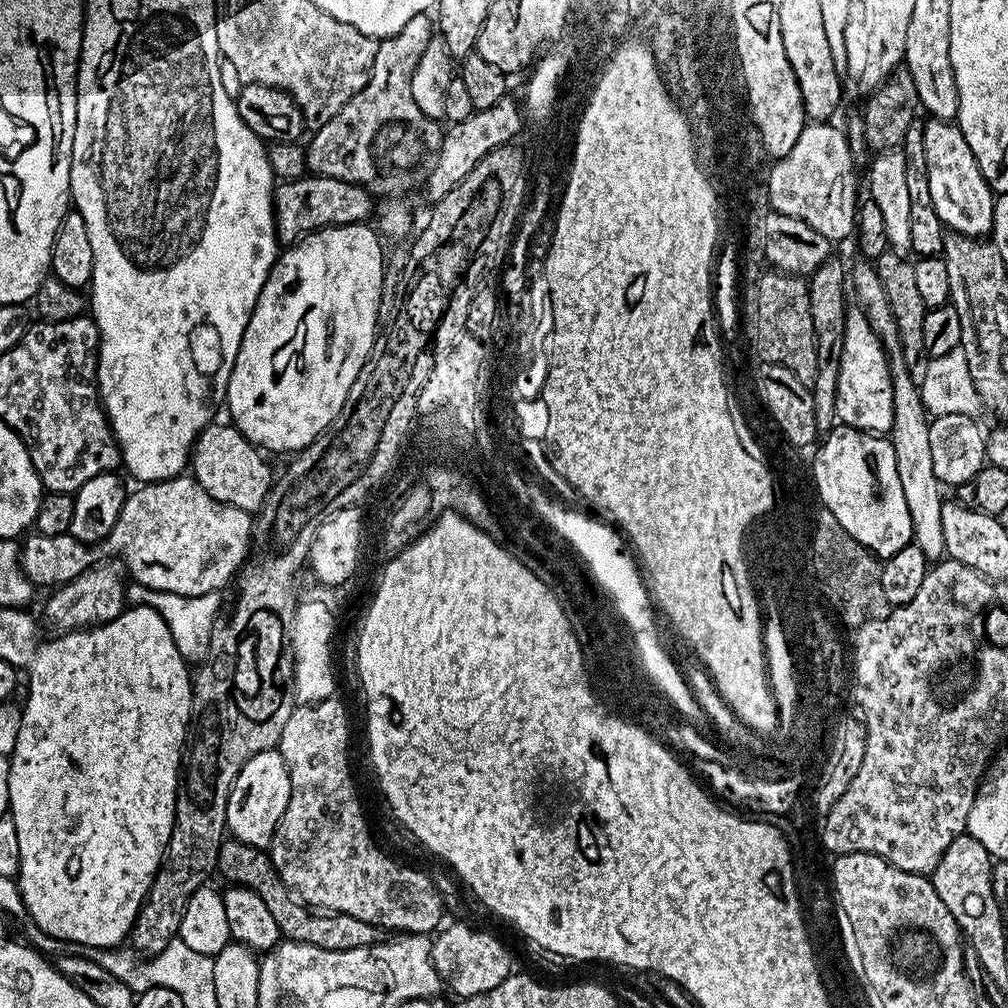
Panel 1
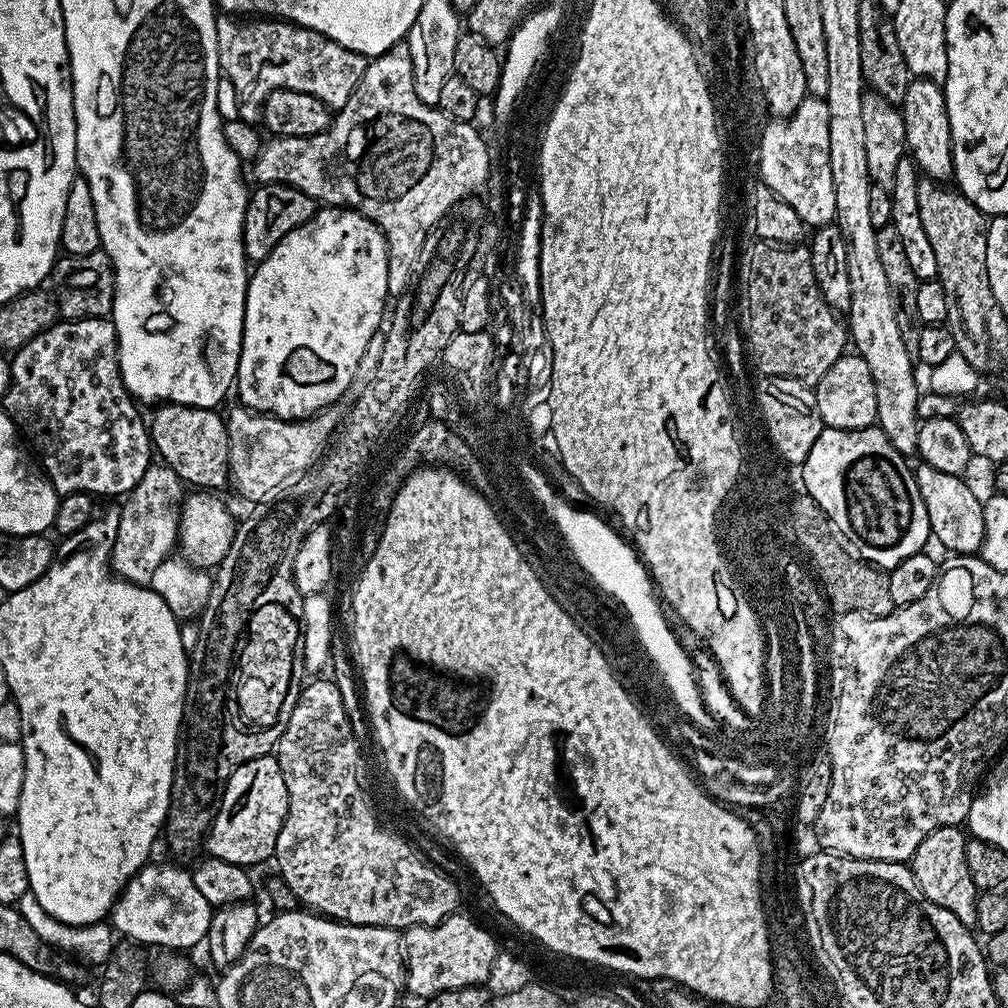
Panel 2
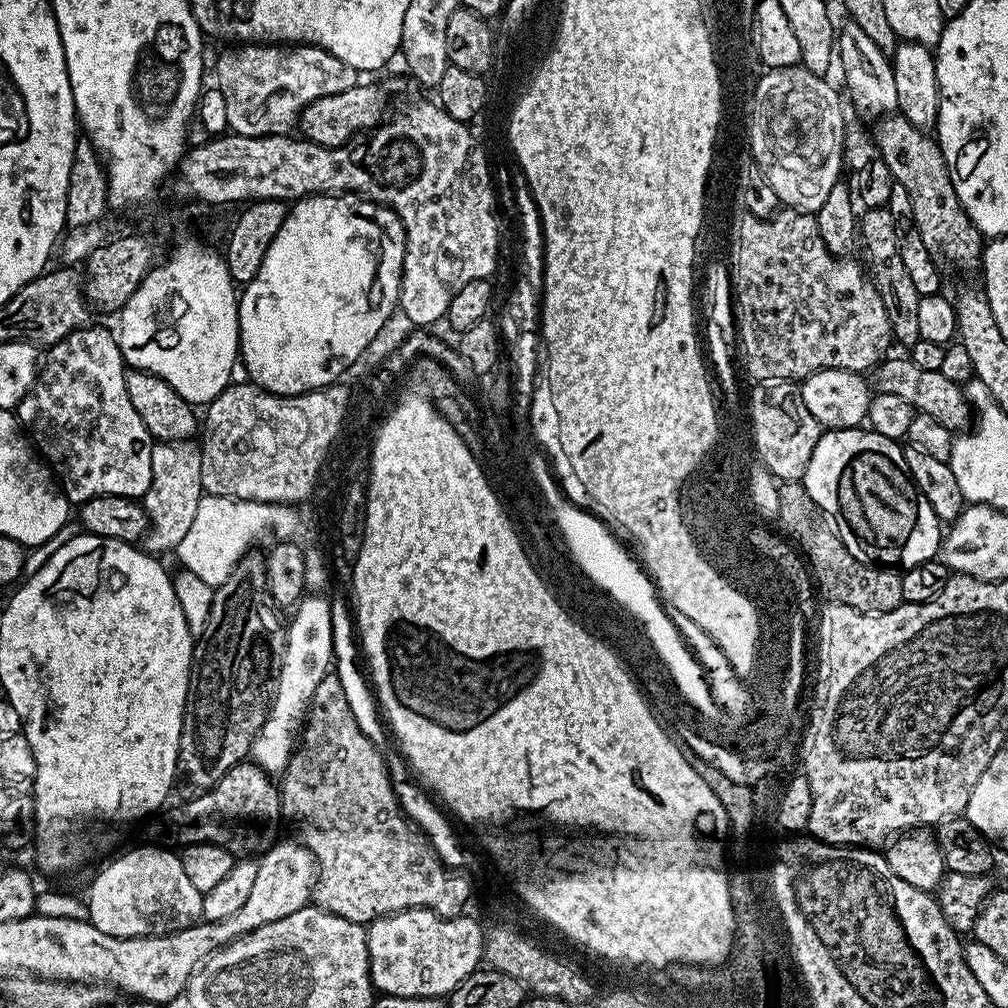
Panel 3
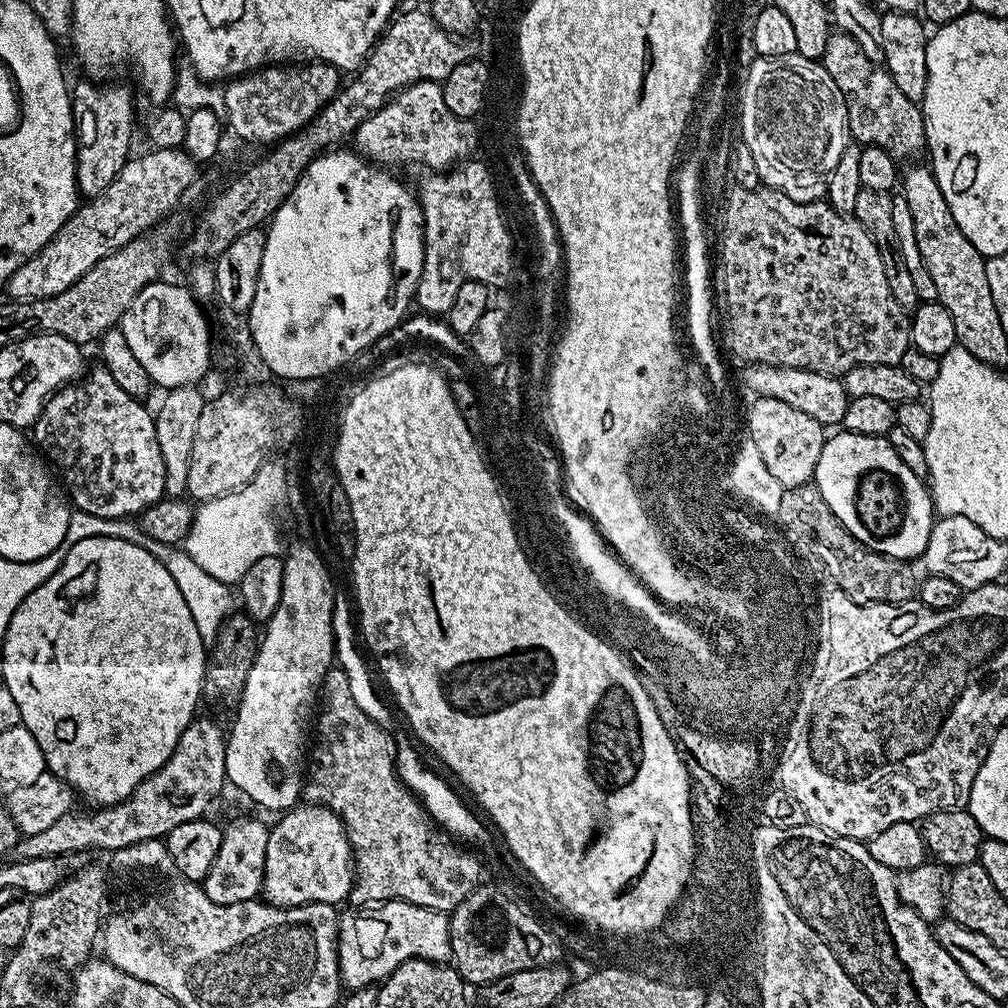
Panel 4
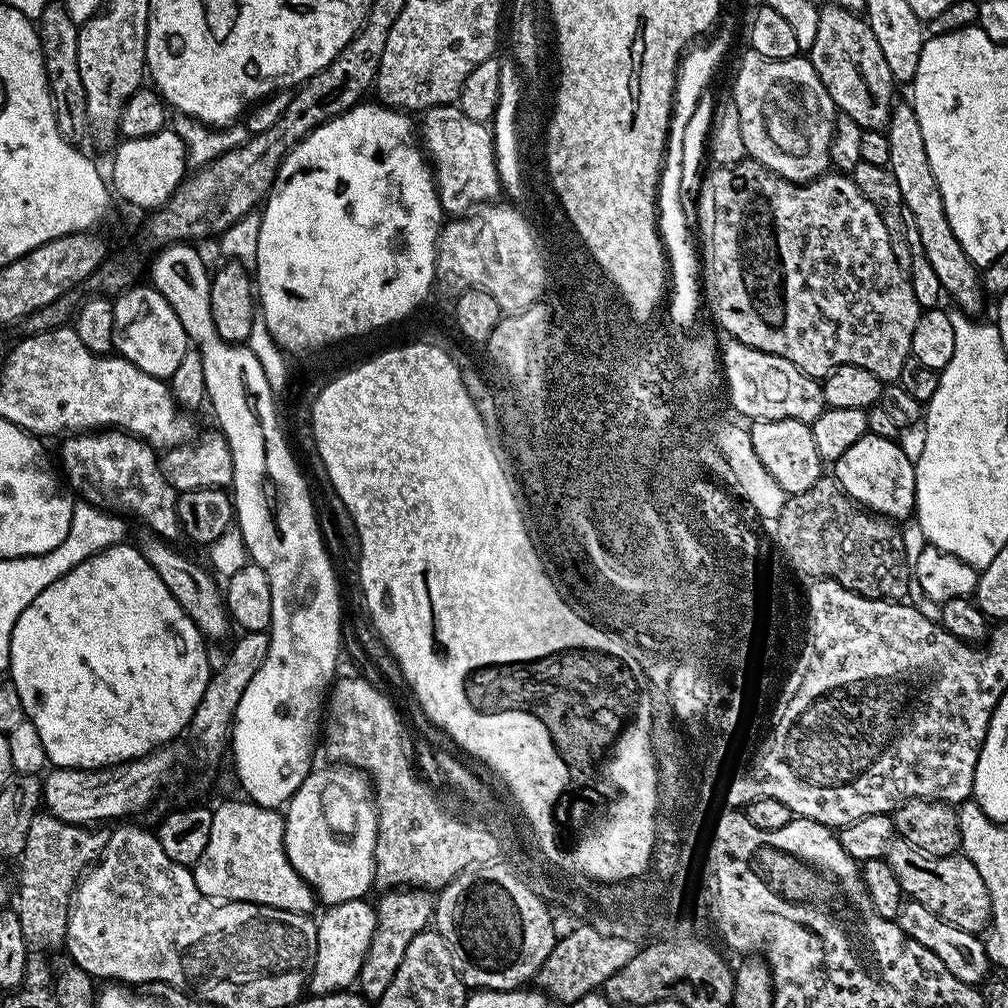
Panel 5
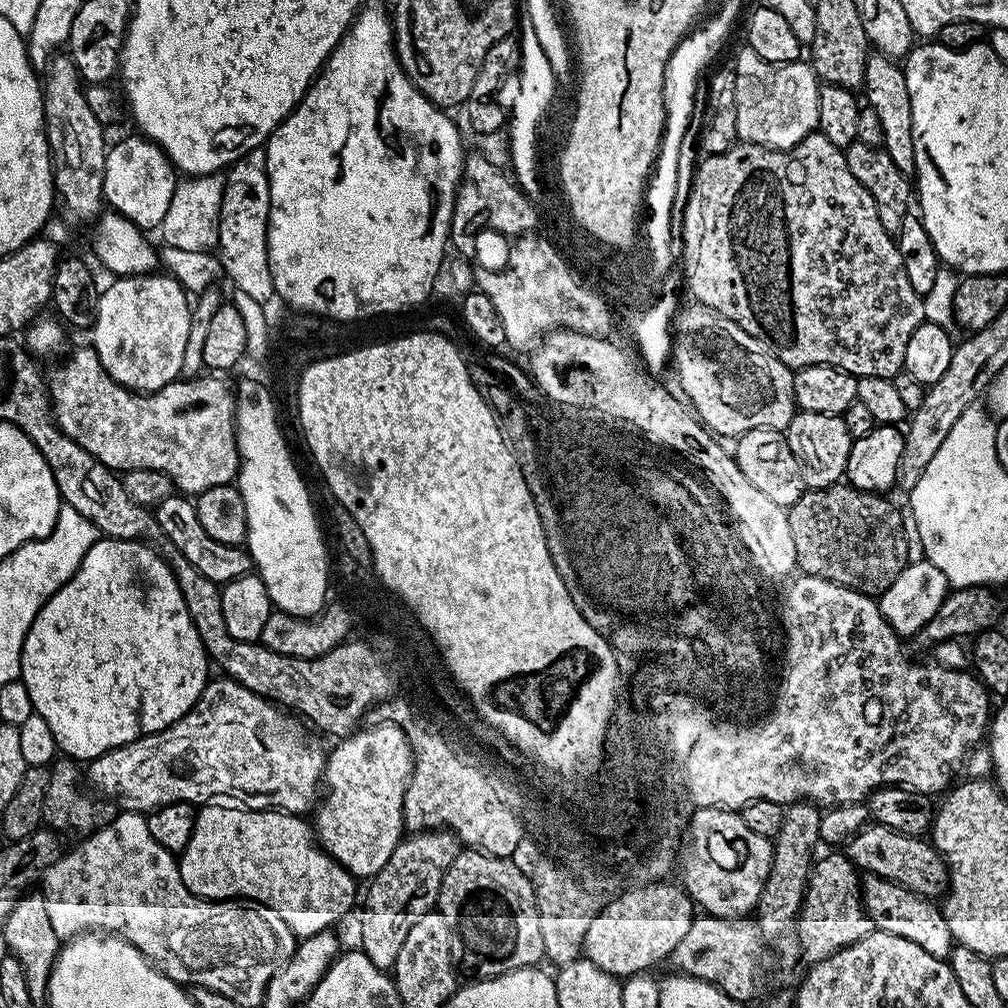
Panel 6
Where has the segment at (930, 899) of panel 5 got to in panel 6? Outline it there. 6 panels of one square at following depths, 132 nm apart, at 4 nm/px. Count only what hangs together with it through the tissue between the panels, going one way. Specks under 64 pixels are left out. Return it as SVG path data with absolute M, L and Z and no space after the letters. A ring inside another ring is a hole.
M869 822L847 841L846 855L857 869L879 876L882 880L900 884L903 888L915 892L917 896L940 898L947 893L948 865L927 839L898 834L898 830L890 830L890 826Z

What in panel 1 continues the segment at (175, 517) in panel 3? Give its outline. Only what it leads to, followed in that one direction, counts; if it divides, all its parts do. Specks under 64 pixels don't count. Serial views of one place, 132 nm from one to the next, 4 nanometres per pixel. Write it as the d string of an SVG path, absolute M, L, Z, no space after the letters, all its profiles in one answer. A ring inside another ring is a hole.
M97 562L86 569L78 578L68 584L61 584L51 593L44 604L44 620L56 634L79 632L81 628L91 628L105 624L126 608L126 572L119 563Z

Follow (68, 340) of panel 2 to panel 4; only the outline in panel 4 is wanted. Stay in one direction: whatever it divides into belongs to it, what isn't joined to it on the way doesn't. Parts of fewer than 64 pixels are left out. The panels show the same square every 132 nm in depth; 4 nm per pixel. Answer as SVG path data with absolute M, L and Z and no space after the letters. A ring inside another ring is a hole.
M96 366L86 376L64 385L49 396L34 425L35 447L58 473L69 501L79 511L111 520L139 517L141 512L166 496L166 466L162 466L162 450L158 450L153 413L147 412L137 397L126 394L126 390L122 390L122 386L110 378L104 367Z

